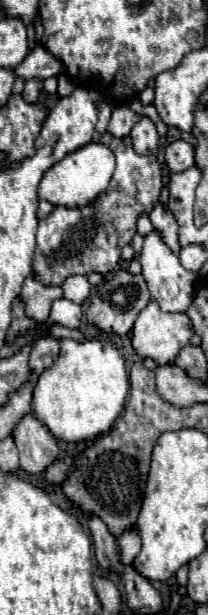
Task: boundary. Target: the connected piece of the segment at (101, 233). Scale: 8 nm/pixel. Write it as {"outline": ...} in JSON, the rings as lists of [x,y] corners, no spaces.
{"outline":[[[109,132],[99,136],[99,142],[111,148],[117,166],[105,192],[85,208],[57,206],[47,218],[39,222],[37,248],[33,256],[33,276],[45,286],[61,286],[67,276],[91,272],[109,274],[119,266],[121,248],[131,244],[135,236],[135,224],[141,214],[149,214],[161,194],[161,168],[155,156],[141,156],[133,150],[131,138],[115,138]]]}

